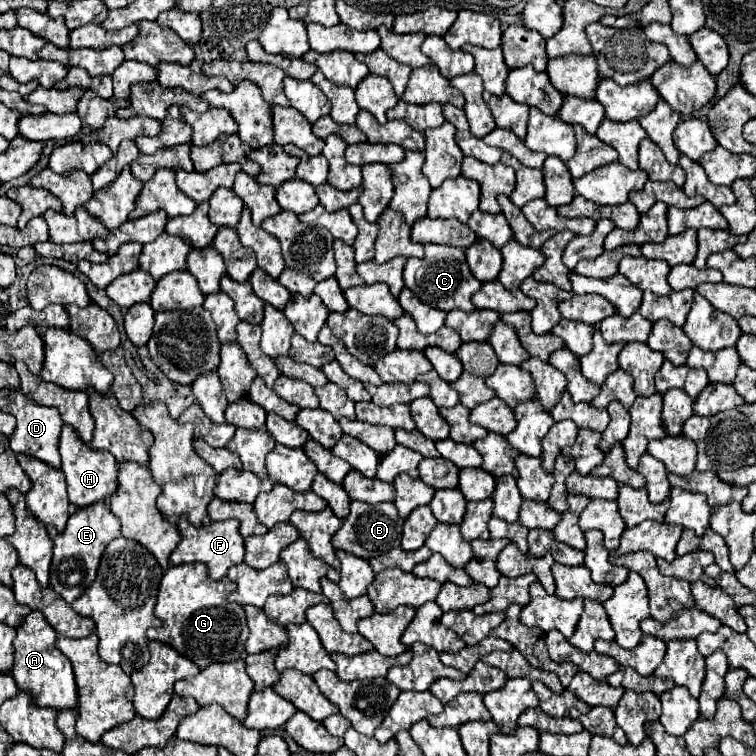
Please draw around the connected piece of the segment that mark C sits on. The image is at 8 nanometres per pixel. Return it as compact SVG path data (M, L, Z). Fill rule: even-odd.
M426 244L426 256L424 258L408 258L404 266L404 282L406 286L432 308L440 308L444 312L450 312L454 308L460 308L464 312L472 312L472 294L480 290L480 282L470 274L470 268L464 260L464 250L452 248L452 246L440 246L440 244Z

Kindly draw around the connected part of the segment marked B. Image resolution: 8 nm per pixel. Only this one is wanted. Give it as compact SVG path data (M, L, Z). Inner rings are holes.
M354 500L350 504L350 514L340 526L340 530L332 536L334 548L342 548L346 552L352 552L358 558L370 560L372 556L380 556L382 552L390 552L392 548L400 546L402 538L402 524L404 518L398 516L398 510L394 502L380 502L380 504L366 504Z

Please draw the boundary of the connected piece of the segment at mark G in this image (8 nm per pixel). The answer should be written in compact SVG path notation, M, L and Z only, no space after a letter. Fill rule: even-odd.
M194 562L184 566L170 566L164 574L158 590L158 602L154 614L162 620L160 628L150 628L148 638L166 642L180 654L190 658L200 668L212 662L232 662L246 656L244 644L248 638L248 626L244 608L228 602L230 592L236 584L228 578L212 580L206 564Z

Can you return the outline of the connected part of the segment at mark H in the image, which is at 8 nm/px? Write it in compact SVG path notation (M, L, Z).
M64 424L60 434L60 456L62 456L62 472L66 474L66 486L68 486L68 498L74 506L90 506L94 502L100 502L104 498L110 498L116 490L116 474L118 474L118 462L110 452L104 450L92 450L88 444L80 440L76 430L70 424Z

